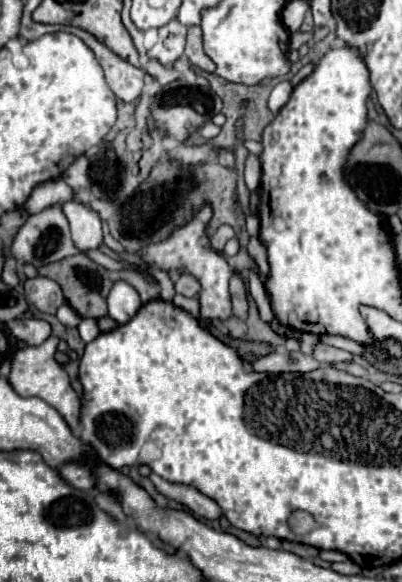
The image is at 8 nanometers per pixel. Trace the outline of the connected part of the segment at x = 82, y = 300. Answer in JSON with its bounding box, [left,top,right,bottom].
[37,253,159,319]

